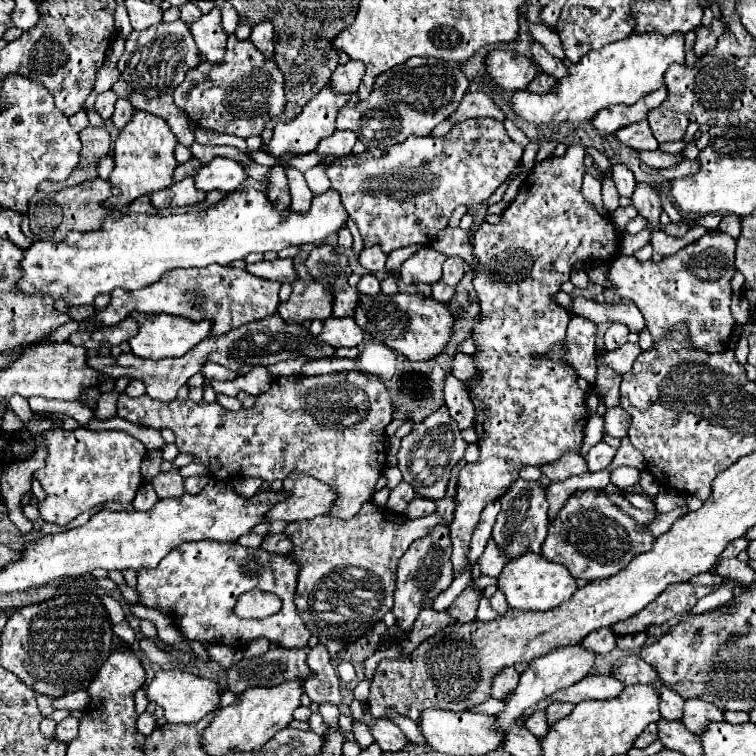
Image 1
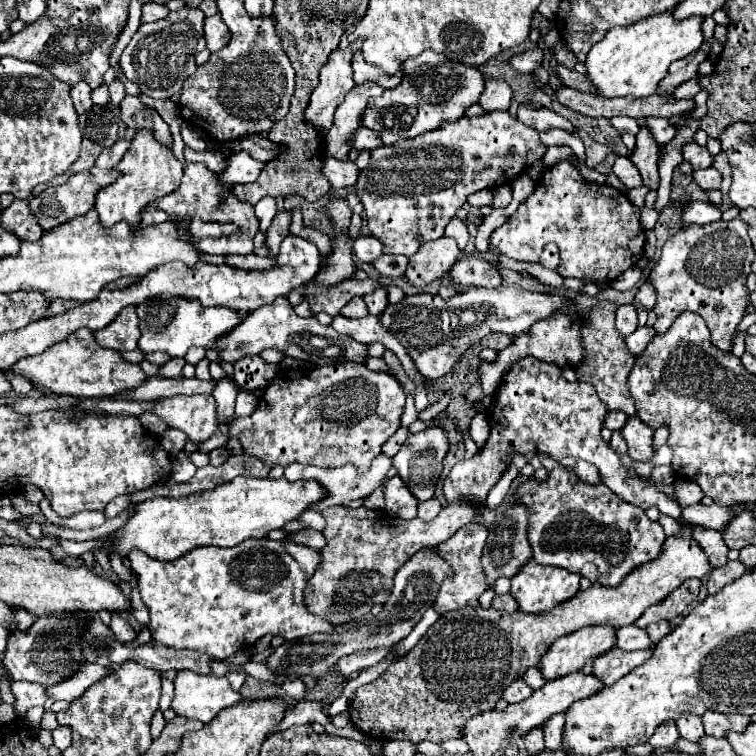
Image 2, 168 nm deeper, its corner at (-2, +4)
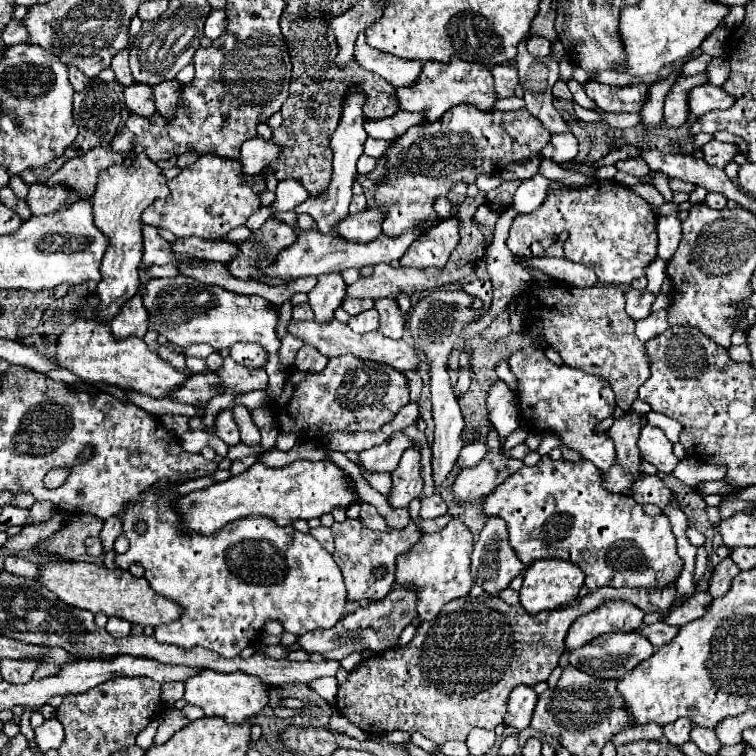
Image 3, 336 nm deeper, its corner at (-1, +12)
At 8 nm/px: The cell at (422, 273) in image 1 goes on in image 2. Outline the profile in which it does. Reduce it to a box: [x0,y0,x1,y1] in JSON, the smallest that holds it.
[406,238,460,286]

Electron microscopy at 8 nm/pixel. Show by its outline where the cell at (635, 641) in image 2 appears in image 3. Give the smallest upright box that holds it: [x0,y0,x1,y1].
[639,620,679,648]

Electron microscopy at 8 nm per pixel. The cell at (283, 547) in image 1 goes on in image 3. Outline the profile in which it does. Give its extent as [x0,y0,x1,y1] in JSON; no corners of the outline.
[311,526,333,552]

